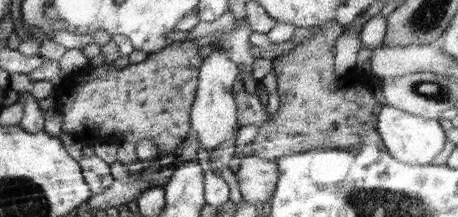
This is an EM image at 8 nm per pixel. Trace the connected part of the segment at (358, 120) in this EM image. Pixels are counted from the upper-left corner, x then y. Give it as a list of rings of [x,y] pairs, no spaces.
[[[334,20],[310,28],[312,31],[317,29],[322,32],[298,44],[287,55],[277,56],[273,59],[272,70],[278,83],[277,91],[280,106],[276,114],[272,114],[259,127],[252,142],[253,151],[251,151],[251,156],[260,156],[262,159],[274,161],[278,158],[288,158],[293,153],[321,150],[325,147],[341,147],[341,150],[345,152],[355,151],[355,149],[359,149],[364,129],[367,127],[374,129],[376,127],[378,115],[380,115],[383,105],[379,105],[377,99],[373,96],[373,83],[367,82],[371,77],[369,64],[366,65],[364,71],[361,68],[361,62],[357,62],[347,76],[337,75],[337,71],[335,71],[335,47],[337,38],[344,33],[344,27]]]

